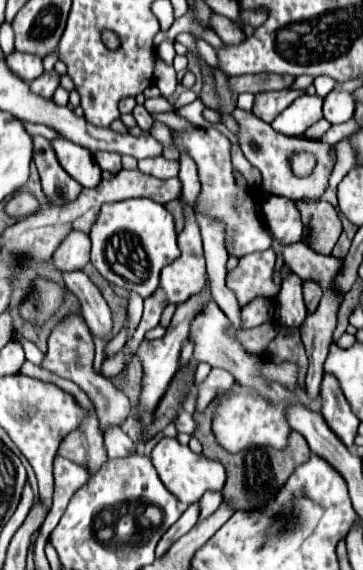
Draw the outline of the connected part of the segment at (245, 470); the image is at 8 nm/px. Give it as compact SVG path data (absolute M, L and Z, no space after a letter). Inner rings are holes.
M210 403L210 407L204 413L194 413L196 431L192 433L192 437L196 437L202 443L202 455L204 457L220 461L226 469L228 481L222 489L224 503L228 503L234 511L240 511L240 509L242 511L254 511L258 507L264 507L280 491L280 487L294 473L294 469L310 459L310 447L300 433L292 431L290 445L288 445L286 451L274 451L270 447L258 447L258 449L240 451L238 455L226 455L222 451L222 447L218 447L218 443L214 443L214 435L210 431L210 419L212 419L212 413L214 413L214 405L216 403Z

